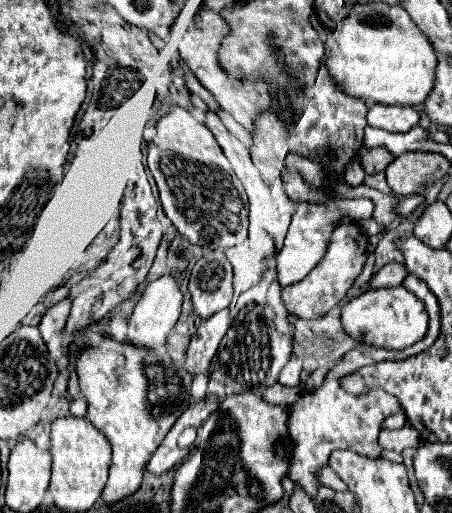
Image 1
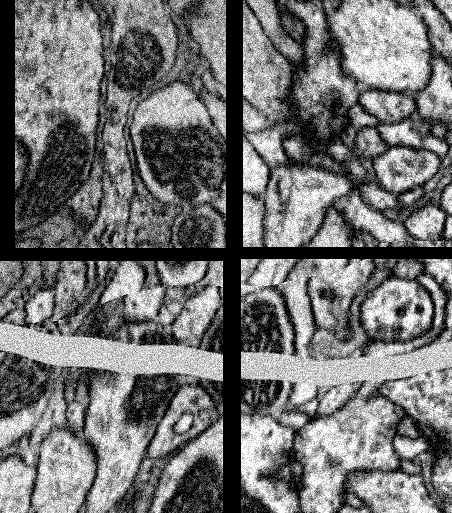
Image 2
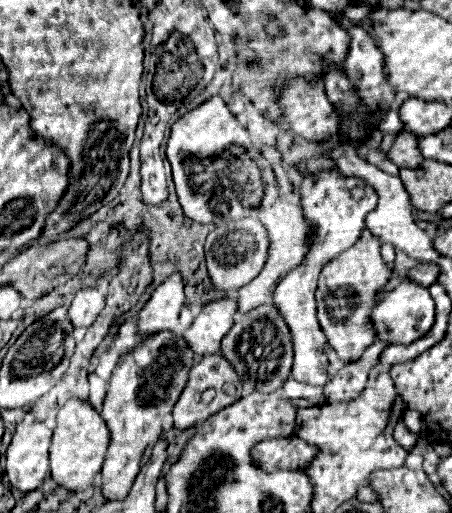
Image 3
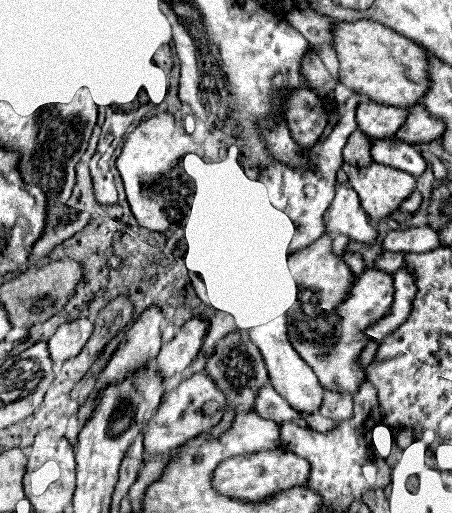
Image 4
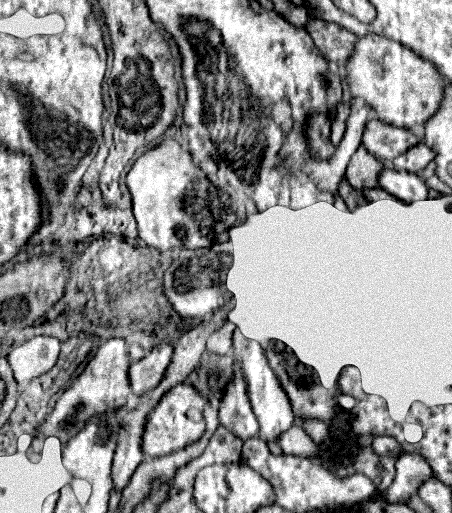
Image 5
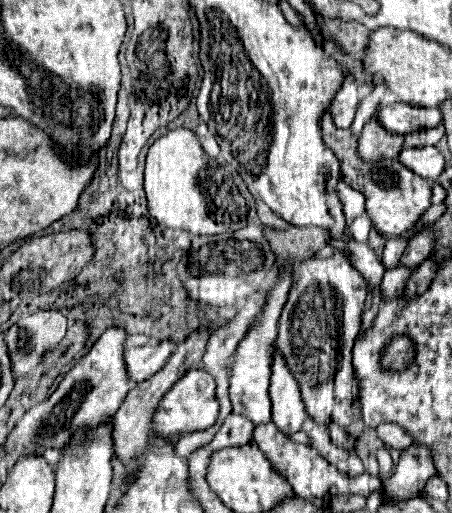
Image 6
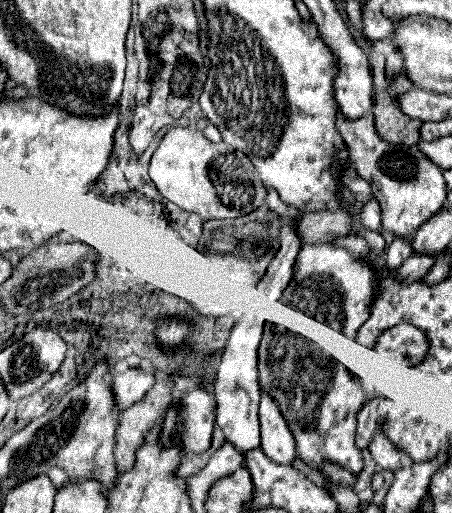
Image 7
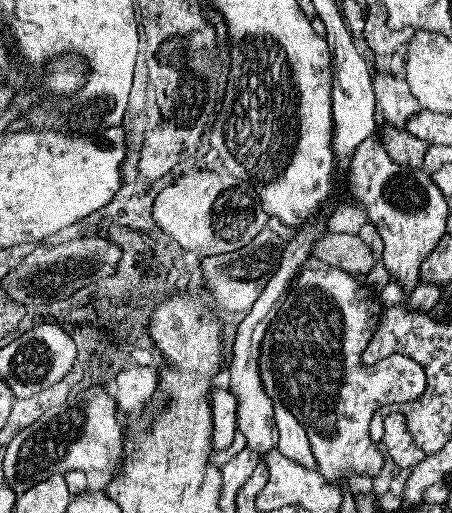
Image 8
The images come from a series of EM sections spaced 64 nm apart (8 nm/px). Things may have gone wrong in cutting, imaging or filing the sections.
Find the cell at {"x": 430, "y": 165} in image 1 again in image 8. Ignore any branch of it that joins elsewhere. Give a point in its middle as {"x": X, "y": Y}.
{"x": 406, "y": 206}

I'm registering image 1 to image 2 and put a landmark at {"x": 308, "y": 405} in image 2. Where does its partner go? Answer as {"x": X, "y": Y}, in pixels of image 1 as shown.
{"x": 297, "y": 380}

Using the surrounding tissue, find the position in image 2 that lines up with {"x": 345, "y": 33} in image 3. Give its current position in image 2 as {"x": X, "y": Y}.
{"x": 310, "y": 21}

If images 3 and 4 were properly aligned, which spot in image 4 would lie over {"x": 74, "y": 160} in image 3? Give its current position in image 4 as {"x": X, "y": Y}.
{"x": 21, "y": 173}

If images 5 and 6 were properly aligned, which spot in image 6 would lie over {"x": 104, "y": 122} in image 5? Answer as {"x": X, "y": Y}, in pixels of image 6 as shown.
{"x": 118, "y": 98}

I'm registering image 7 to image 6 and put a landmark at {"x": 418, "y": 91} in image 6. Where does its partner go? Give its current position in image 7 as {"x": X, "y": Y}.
{"x": 431, "y": 77}

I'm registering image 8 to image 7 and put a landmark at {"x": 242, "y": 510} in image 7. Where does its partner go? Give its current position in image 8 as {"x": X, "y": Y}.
{"x": 262, "y": 503}

